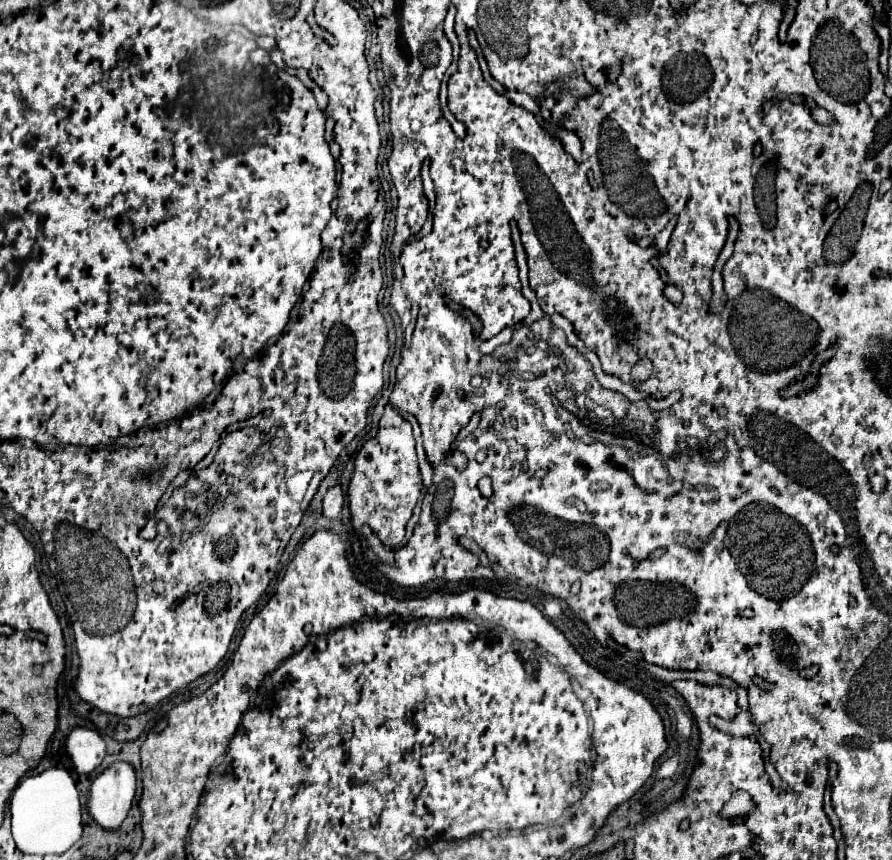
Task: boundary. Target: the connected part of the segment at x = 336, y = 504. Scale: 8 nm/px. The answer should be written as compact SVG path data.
M340 486L330 488L326 492L326 496L324 496L324 502L322 502L322 516L326 516L326 518L338 518L340 510L342 510L342 504L344 504L344 496L342 496Z

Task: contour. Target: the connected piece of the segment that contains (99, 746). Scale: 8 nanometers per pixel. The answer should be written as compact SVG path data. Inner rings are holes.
M74 728L66 738L66 752L78 774L90 774L106 756L106 744L96 730Z

